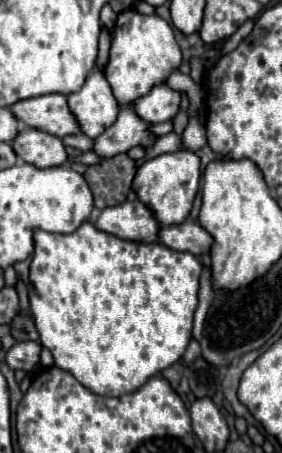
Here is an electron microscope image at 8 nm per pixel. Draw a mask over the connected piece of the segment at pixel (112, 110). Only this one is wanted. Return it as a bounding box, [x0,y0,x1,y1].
[68,69,118,139]

